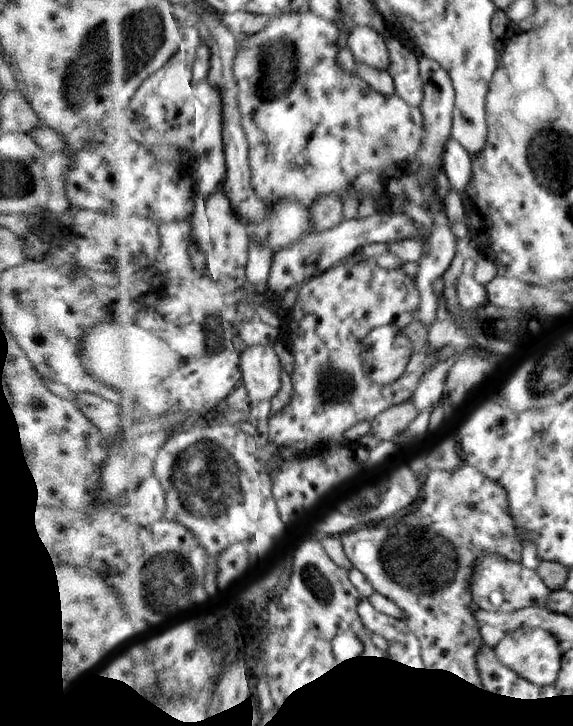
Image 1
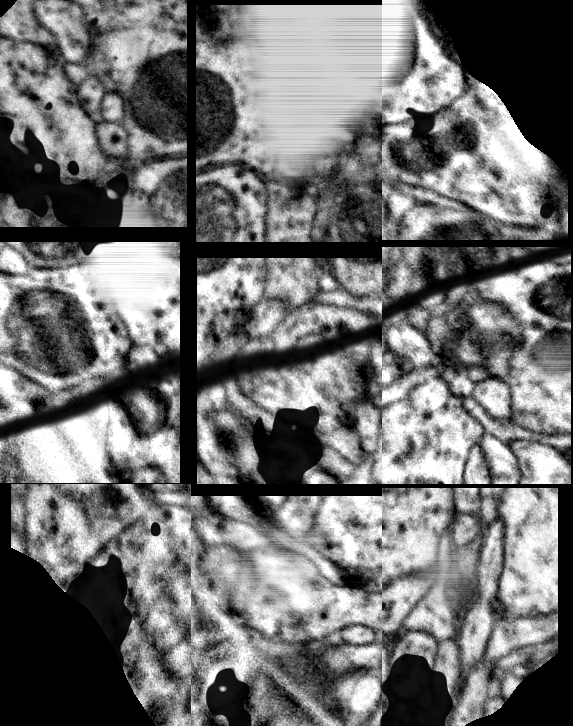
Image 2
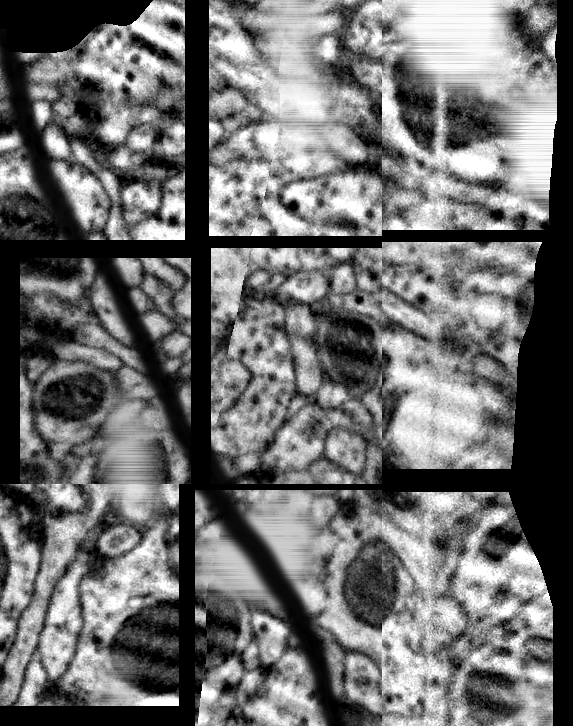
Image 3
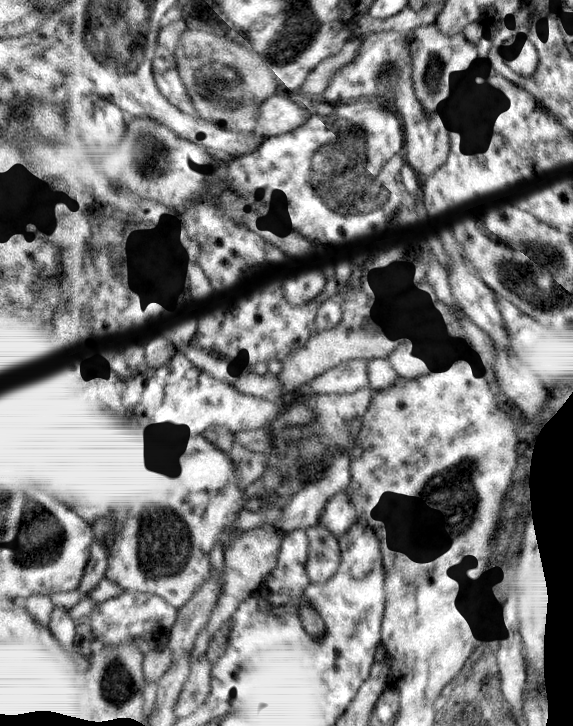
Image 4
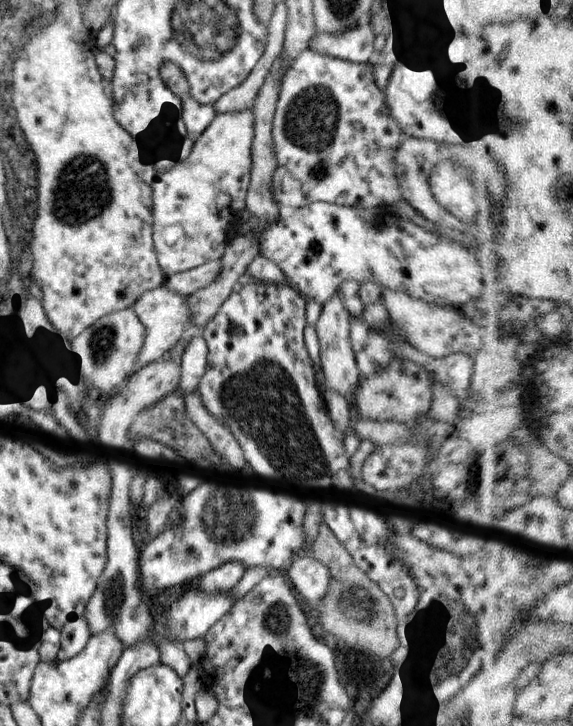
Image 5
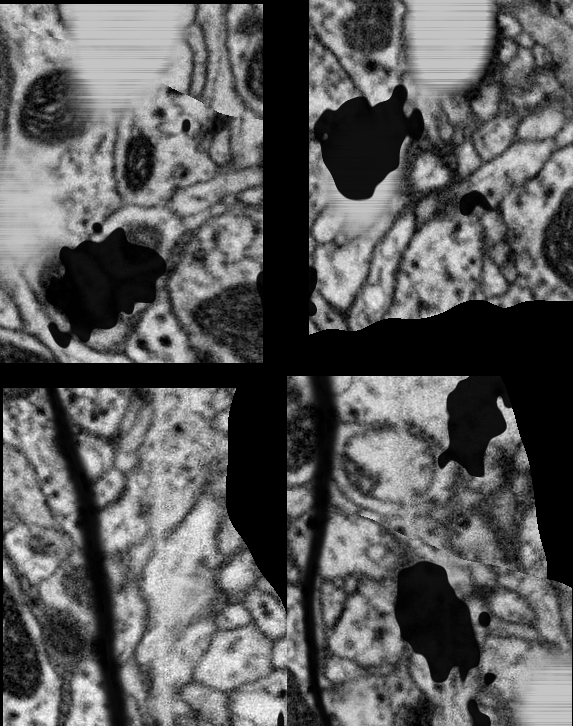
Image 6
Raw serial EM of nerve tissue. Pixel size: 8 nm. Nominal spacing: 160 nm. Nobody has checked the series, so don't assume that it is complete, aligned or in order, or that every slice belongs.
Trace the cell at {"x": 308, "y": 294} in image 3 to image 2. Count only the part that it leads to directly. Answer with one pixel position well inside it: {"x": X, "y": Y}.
{"x": 292, "y": 517}

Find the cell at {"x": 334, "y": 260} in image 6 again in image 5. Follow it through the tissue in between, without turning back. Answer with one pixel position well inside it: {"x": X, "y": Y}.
{"x": 60, "y": 692}

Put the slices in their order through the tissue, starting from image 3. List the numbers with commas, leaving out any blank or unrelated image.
3, 2, 1, 4, 5, 6

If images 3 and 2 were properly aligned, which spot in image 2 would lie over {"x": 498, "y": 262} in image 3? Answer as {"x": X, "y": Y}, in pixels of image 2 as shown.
{"x": 154, "y": 602}

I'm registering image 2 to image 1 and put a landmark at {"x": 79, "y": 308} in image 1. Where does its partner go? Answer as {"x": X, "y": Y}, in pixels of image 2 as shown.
{"x": 92, "y": 511}

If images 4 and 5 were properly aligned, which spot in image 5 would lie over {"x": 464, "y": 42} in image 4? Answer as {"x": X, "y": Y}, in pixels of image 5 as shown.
{"x": 87, "y": 640}

